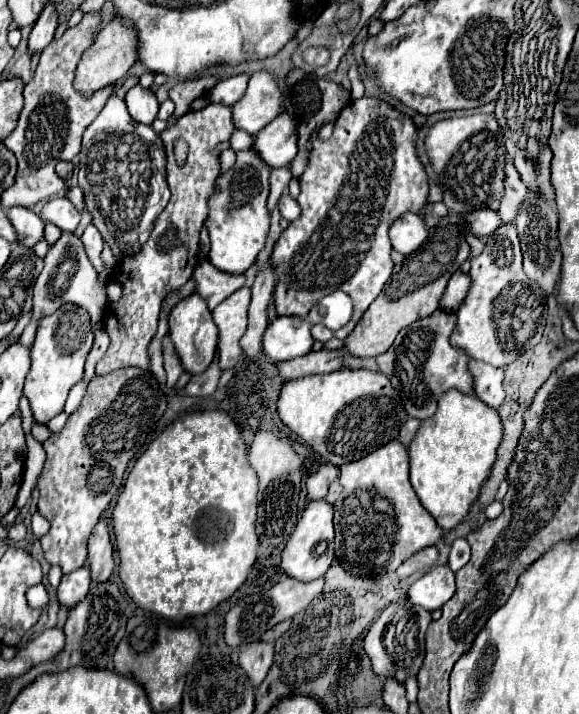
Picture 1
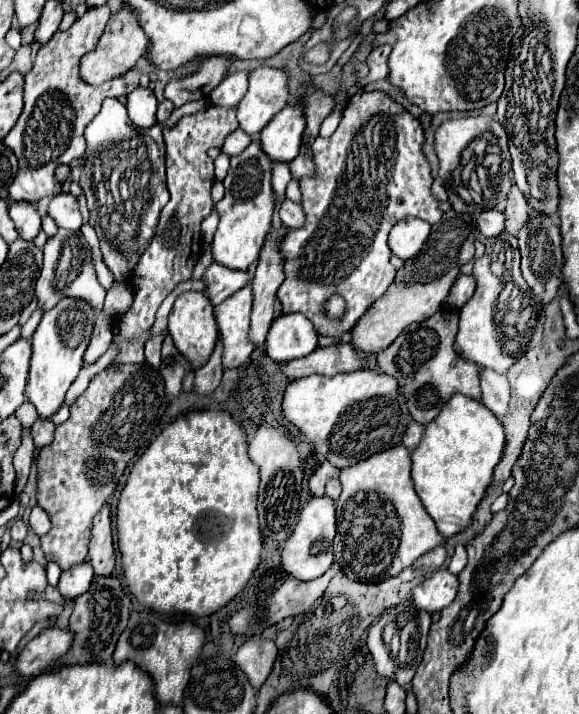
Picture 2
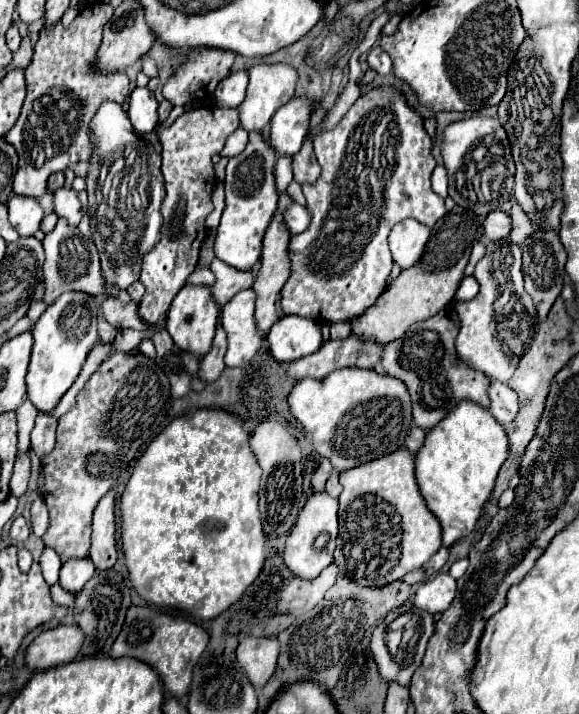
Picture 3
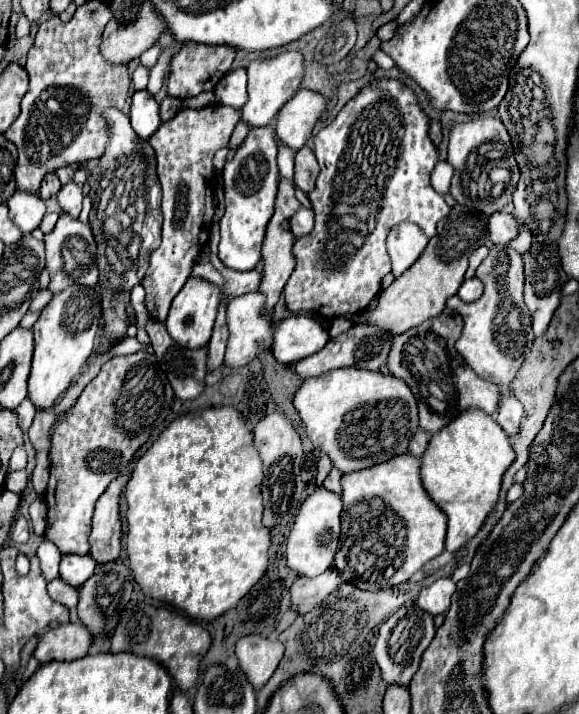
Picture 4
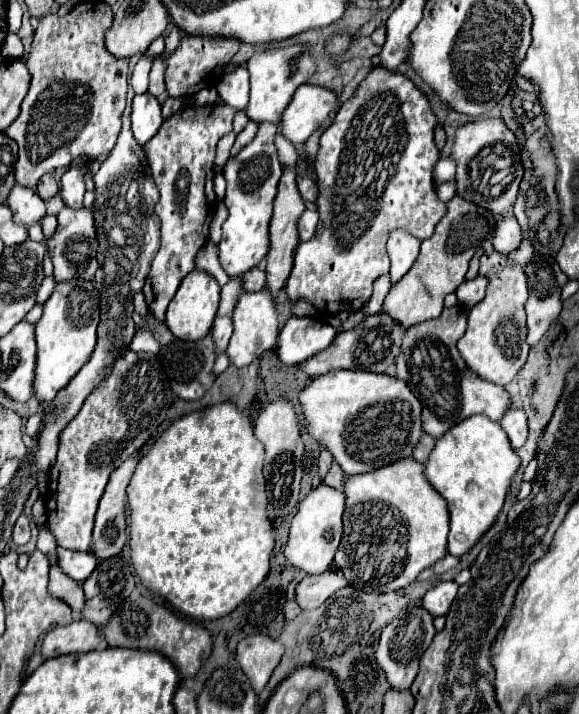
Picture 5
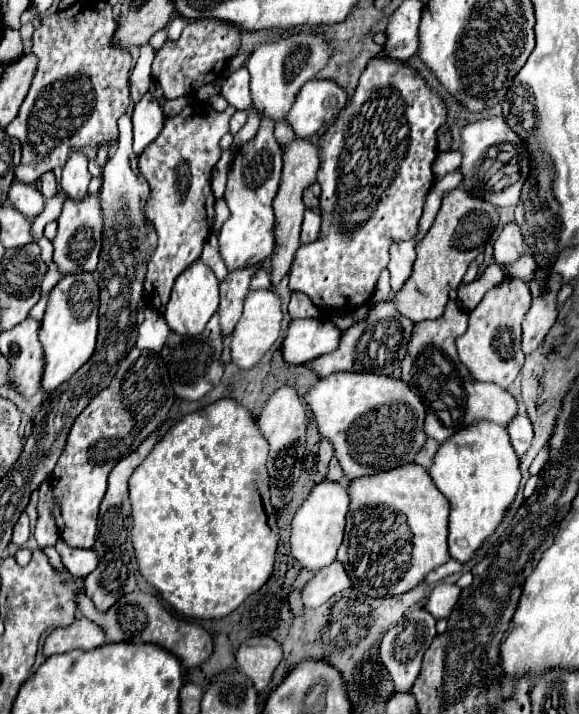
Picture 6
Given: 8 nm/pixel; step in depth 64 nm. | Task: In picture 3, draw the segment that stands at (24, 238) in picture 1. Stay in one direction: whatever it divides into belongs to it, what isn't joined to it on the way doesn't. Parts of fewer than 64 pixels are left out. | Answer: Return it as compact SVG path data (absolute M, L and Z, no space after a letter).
M10 196L8 200L10 210L10 224L18 230L20 236L34 236L40 228L40 220L44 218L44 210L38 200L28 196Z

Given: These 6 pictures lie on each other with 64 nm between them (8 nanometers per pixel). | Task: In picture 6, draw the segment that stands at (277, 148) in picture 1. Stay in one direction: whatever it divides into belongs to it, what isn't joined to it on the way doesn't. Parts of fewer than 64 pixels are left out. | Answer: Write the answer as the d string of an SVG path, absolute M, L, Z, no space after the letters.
M314 78L298 92L286 120L294 128L296 136L312 136L324 124L332 122L346 102L348 94L340 84Z

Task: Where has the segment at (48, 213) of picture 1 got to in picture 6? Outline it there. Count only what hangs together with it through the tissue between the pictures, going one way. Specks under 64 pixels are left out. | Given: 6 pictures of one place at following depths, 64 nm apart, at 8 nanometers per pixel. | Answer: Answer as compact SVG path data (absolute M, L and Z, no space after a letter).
M72 148L64 168L62 168L62 180L60 186L62 190L74 198L80 200L86 196L88 186L90 186L90 172L88 172L88 156L84 154L82 148Z

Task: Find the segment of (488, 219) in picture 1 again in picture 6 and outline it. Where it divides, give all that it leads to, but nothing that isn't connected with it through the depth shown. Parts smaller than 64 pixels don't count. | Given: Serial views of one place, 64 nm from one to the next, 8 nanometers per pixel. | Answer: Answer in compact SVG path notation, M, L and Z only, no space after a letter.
M506 224L506 228L502 230L502 234L498 236L498 240L494 244L496 264L498 266L514 264L526 252L528 252L528 248L526 248L526 242L524 242L520 228L516 224Z

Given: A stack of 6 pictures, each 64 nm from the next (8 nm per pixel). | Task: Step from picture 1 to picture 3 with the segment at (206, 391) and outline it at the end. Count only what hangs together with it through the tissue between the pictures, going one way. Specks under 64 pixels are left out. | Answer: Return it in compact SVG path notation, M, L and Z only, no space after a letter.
M218 322L216 326L216 336L212 342L212 350L202 358L202 368L200 368L200 378L206 382L218 380L218 376L224 370L224 354L226 354L226 332L222 324Z

